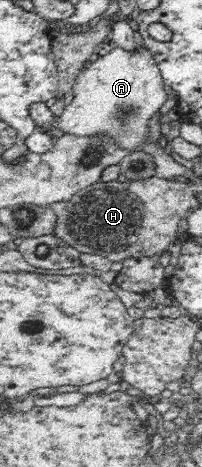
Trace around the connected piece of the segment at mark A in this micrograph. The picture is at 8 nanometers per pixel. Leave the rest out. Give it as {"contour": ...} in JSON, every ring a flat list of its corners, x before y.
{"contour":[[139,46,135,51,125,51,123,47,112,50,105,48,99,51,84,71,77,75,72,87,72,93,67,105,56,121,57,129,65,134,79,137,105,134,117,138,121,148,140,149,142,143,148,139,148,121,155,117,159,108,167,101,164,81,153,54,145,47]]}

